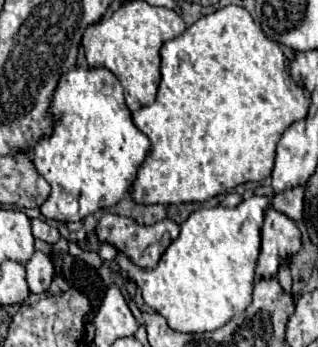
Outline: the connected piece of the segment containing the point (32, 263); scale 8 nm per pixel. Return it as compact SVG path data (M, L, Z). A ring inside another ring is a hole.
M36 250L34 256L26 262L26 280L28 280L30 292L32 294L46 292L52 282L52 274L54 274L52 260L44 252Z

